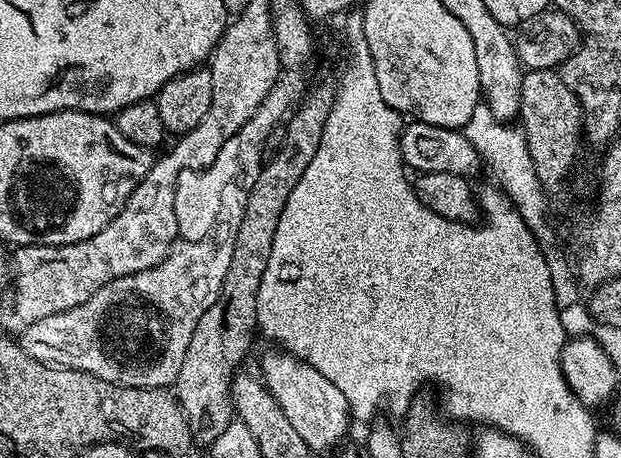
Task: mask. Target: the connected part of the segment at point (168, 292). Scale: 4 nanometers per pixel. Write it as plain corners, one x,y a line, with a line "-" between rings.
284,70
277,77
273,89
269,89
265,101
257,105
257,113
221,145
223,159
214,158
213,165
205,170
183,169
177,175
174,185
173,211
177,215
177,227
181,233
188,228
202,227
204,233
198,237
188,238
185,242
176,242
165,258
157,265
141,273
131,273
109,281
89,301
69,309
65,313
53,313
53,317
41,317
29,329
18,336
18,343
25,353
42,363
52,363
54,367
68,367
74,371
84,371
93,377
101,377
101,381
116,383
122,387
166,387
170,388
177,381
177,373
181,373
181,361
185,361
185,349
189,349
189,341
193,341
193,333
197,329
197,321
205,317
205,309
217,301
221,293
225,273
228,272
229,261
232,260
235,237
244,217
245,205
253,186
260,177
265,162
265,141
273,127
288,118
289,112
296,106
299,92
299,80
302,70

